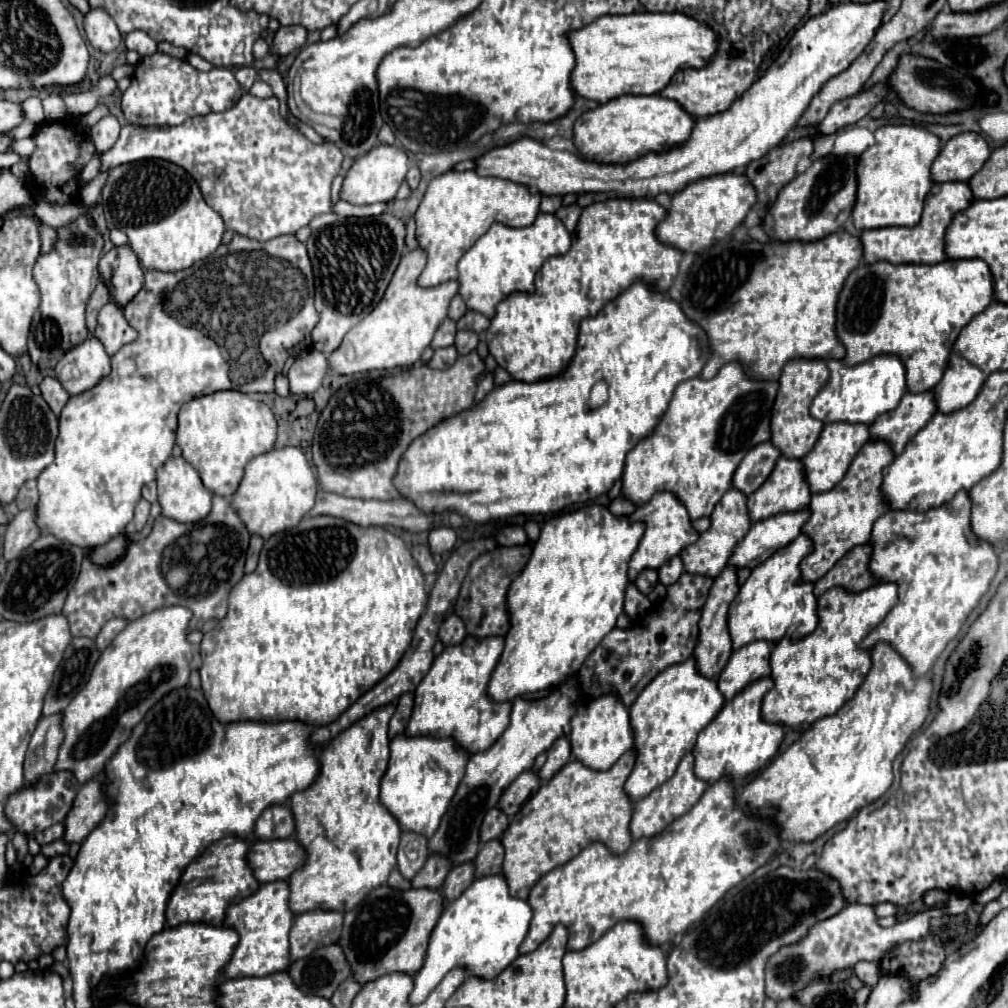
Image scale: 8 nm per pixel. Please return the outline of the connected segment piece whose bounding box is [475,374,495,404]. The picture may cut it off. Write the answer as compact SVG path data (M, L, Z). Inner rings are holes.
M489 374L489 376L477 386L477 392L475 392L475 404L479 404L479 402L493 390L493 386L495 386L495 384L493 384L493 374Z

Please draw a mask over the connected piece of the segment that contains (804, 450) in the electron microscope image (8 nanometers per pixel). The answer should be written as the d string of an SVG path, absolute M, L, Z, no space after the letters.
M795 358L785 364L783 374L779 378L779 394L771 414L771 434L773 434L771 442L781 450L783 456L801 460L811 452L817 438L821 436L825 424L809 414L809 406L827 380L829 380L829 368L821 358Z

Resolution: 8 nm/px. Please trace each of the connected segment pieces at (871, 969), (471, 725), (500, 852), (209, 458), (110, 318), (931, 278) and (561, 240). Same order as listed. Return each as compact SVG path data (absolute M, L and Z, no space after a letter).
M859 962L855 968L863 970L863 984L865 986L875 986L881 978L881 970L879 970L877 962Z
M465 636L461 644L445 646L433 660L427 676L415 688L415 706L405 734L455 738L469 754L489 748L507 730L507 720L511 716L511 702L495 702L487 694L487 684L503 646L503 636Z
M499 838L489 840L483 850L477 854L475 858L475 868L477 868L477 878L479 876L487 876L487 874L495 874L501 872L503 868L503 856L505 856L505 848L501 844Z
M221 390L221 392L213 392L209 396L199 396L187 404L183 404L179 410L177 444L183 450L183 458L199 472L205 488L217 496L225 496L225 498L233 496L243 478L243 470L245 470L247 462L259 454L273 450L275 438L277 438L277 420L275 420L275 414L271 412L271 408L265 402L257 402L237 390Z
M109 300L99 310L99 322L93 334L101 340L109 356L113 356L123 344L129 344L137 338L135 328L131 328L131 324L125 318L125 310L113 300Z
M979 260L937 264L859 264L837 302L837 336L847 348L843 362L861 364L879 354L897 354L907 370L907 390L925 392L943 378L961 328L993 300L993 274Z
M539 214L535 224L527 228L509 228L505 224L493 224L459 260L459 294L469 310L481 312L493 318L495 306L513 292L535 290L535 274L541 264L557 254L565 254L571 248L571 234L555 214Z

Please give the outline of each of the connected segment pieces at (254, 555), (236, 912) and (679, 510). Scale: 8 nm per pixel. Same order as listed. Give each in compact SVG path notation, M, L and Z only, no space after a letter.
M251 536L251 544L249 544L249 550L247 550L247 562L245 562L245 572L253 572L257 568L257 558L259 558L259 552L263 548L263 538L261 536Z
M287 880L261 884L255 894L243 898L227 908L227 918L223 924L233 926L239 932L239 944L225 968L227 978L243 976L267 976L271 972L281 972L291 962L289 932L295 922L295 912L289 906L289 884Z
M655 492L653 498L639 506L633 514L631 520L645 520L645 534L643 540L639 542L639 548L635 550L635 556L631 558L629 564L629 578L635 580L635 576L643 570L643 568L659 568L667 562L667 558L681 554L683 548L687 548L689 544L695 544L695 540L699 540L699 532L693 528L689 512L685 508L685 504L681 504L681 500L673 494L673 492Z

